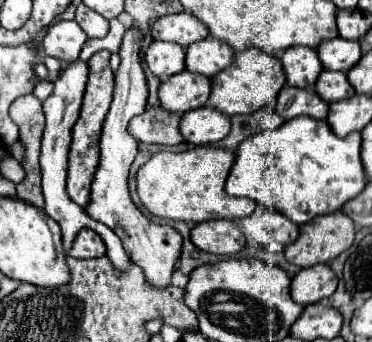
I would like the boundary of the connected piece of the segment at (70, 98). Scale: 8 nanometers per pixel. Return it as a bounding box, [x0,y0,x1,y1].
[40,63,108,253]

